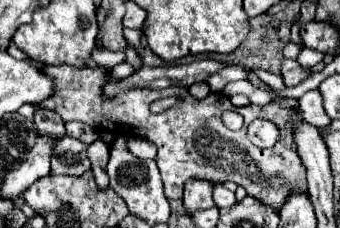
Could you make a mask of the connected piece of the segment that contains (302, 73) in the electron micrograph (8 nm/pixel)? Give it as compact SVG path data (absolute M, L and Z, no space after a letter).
M283 59L281 61L281 75L285 87L295 87L299 81L303 81L307 75L311 75L309 69L301 69L293 59Z

